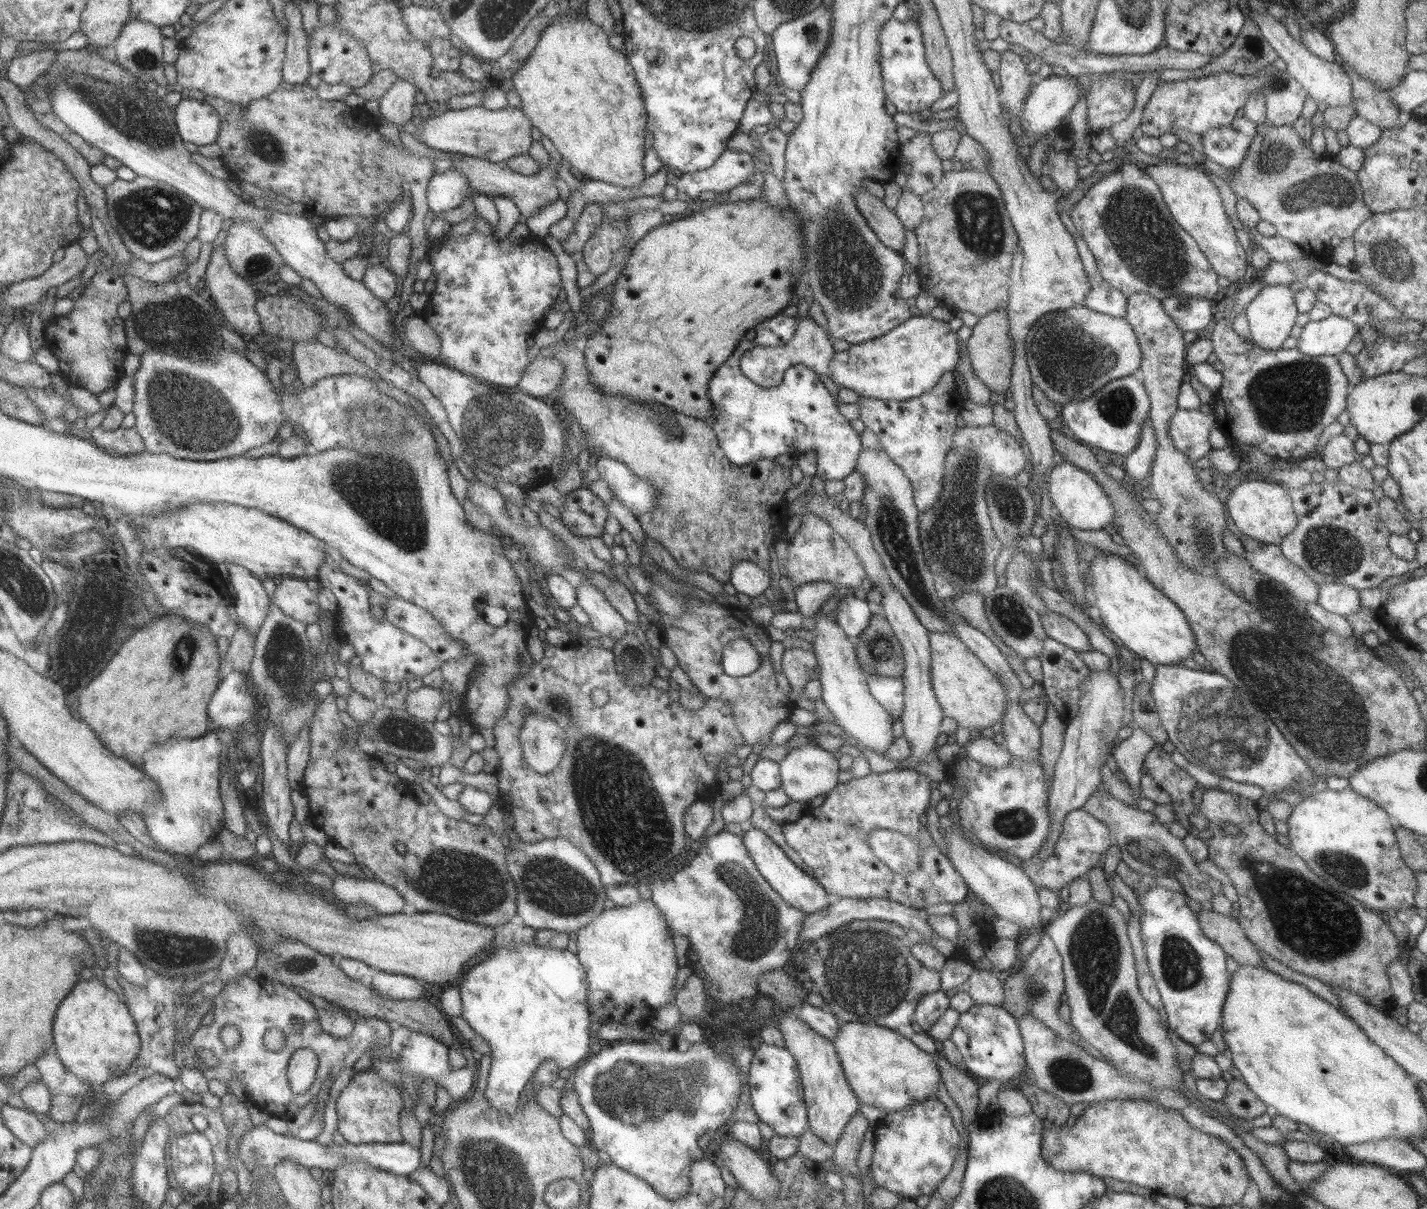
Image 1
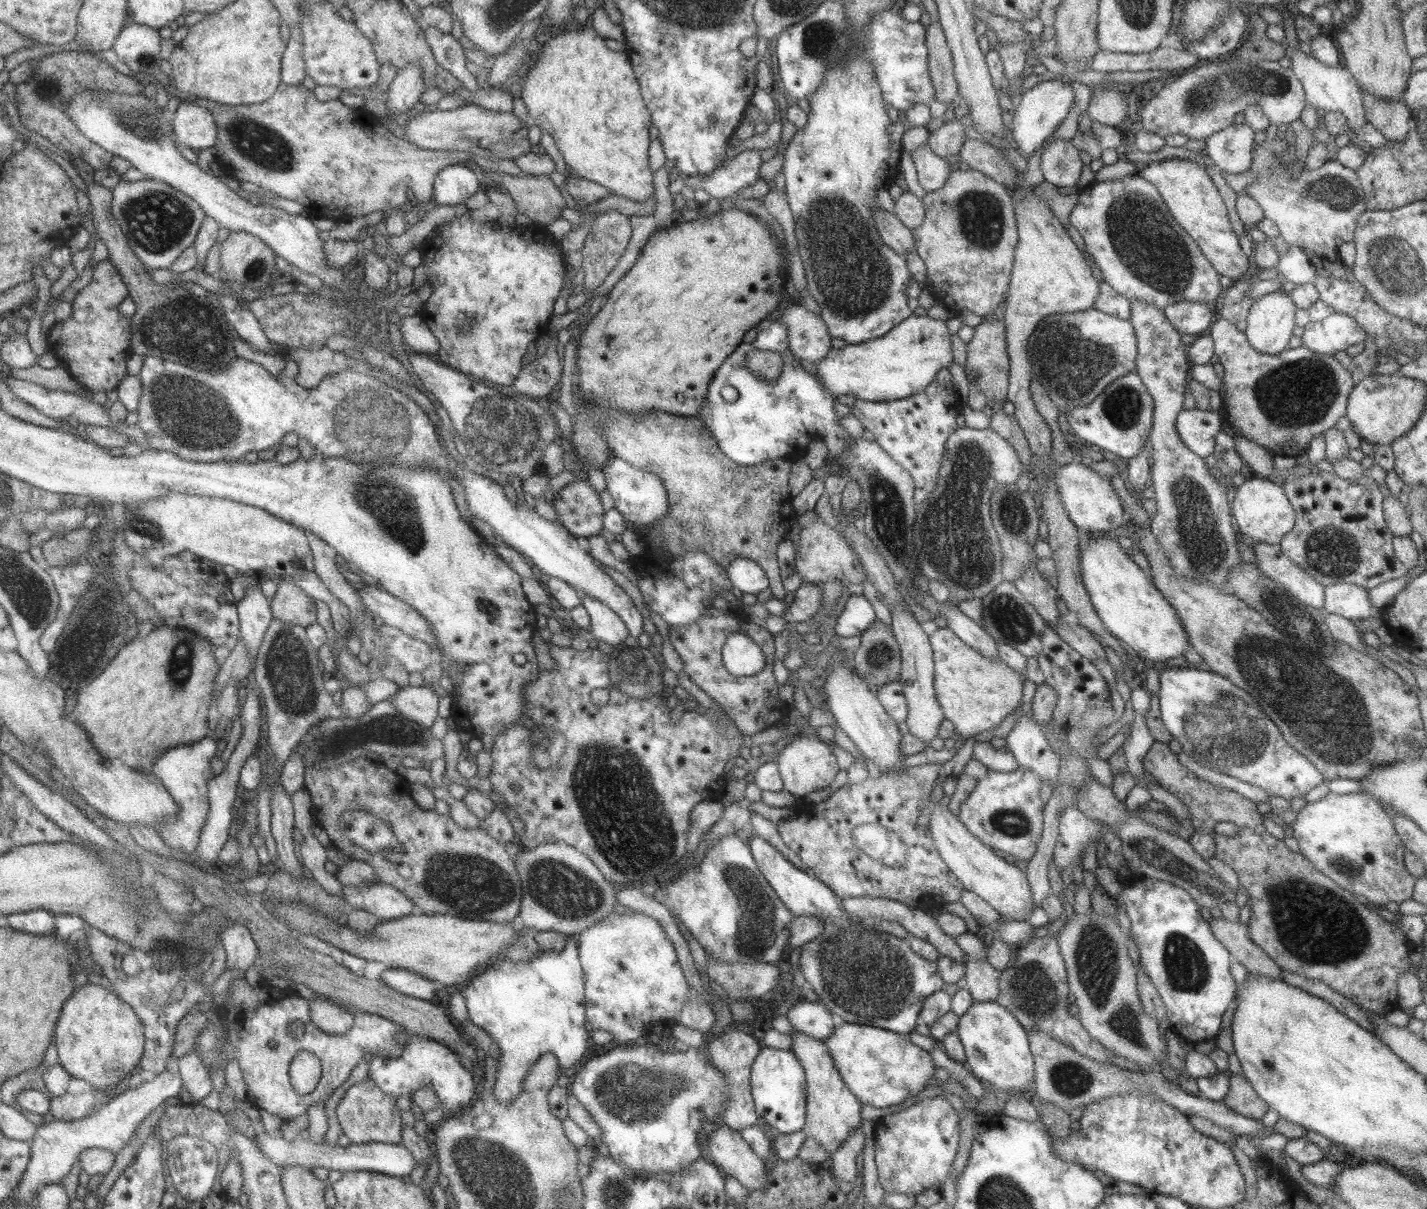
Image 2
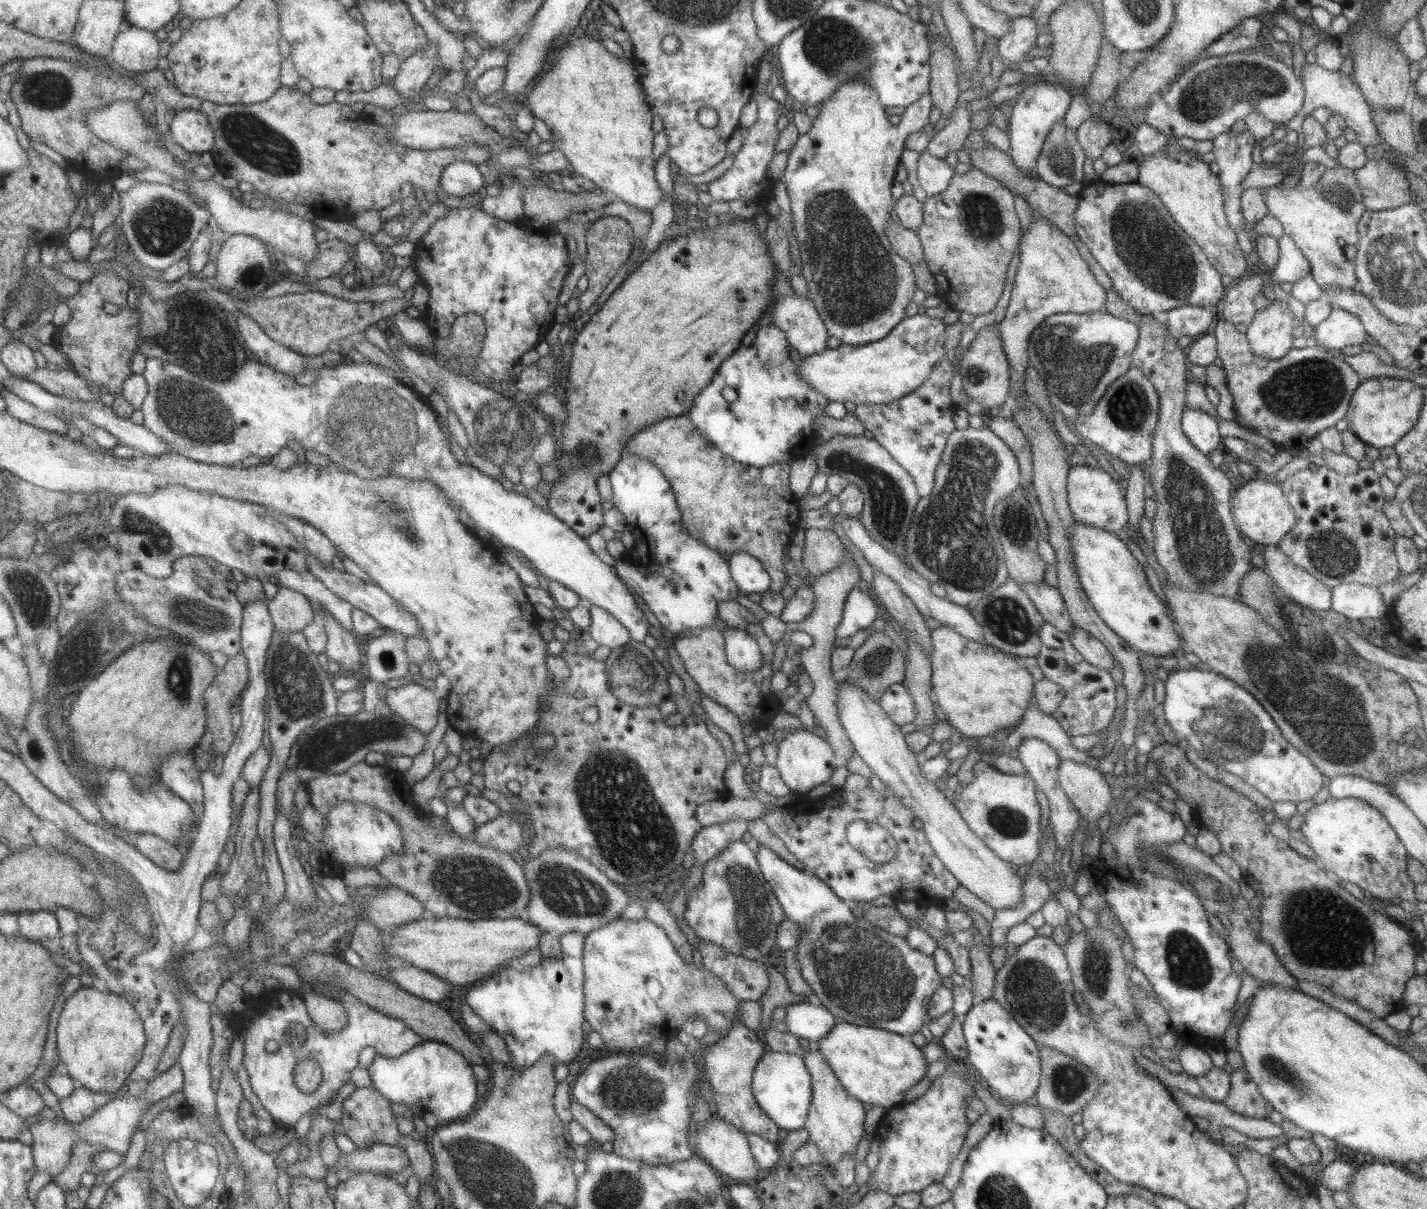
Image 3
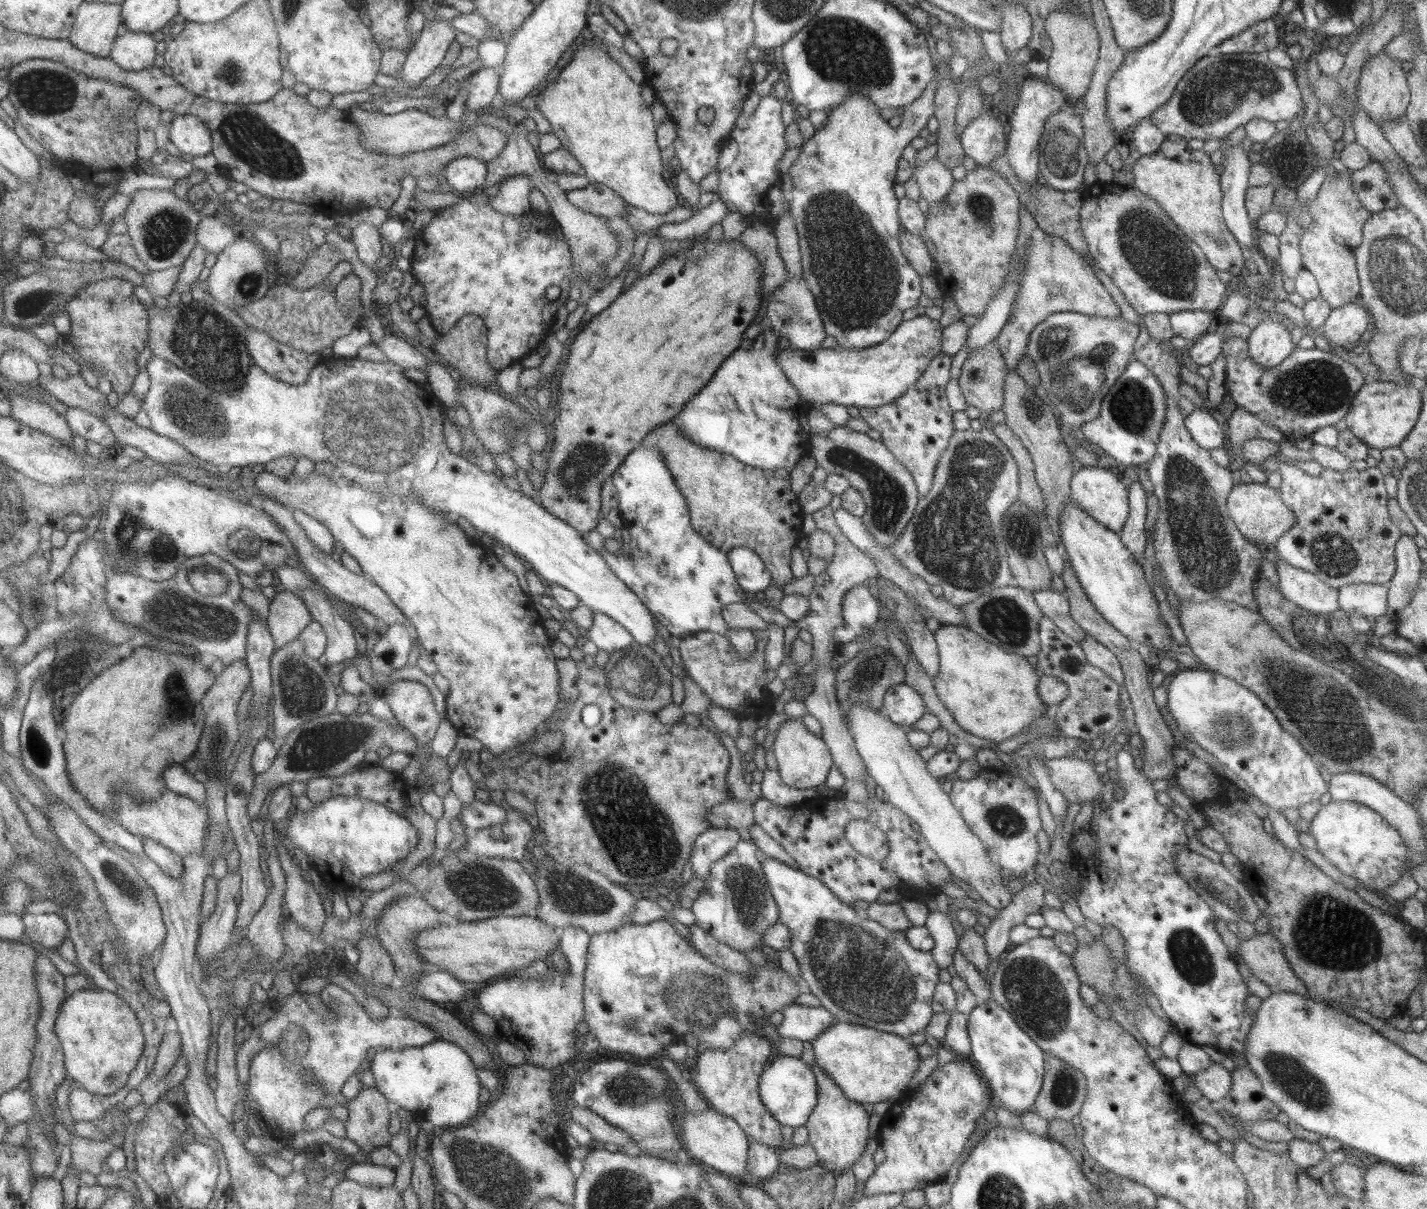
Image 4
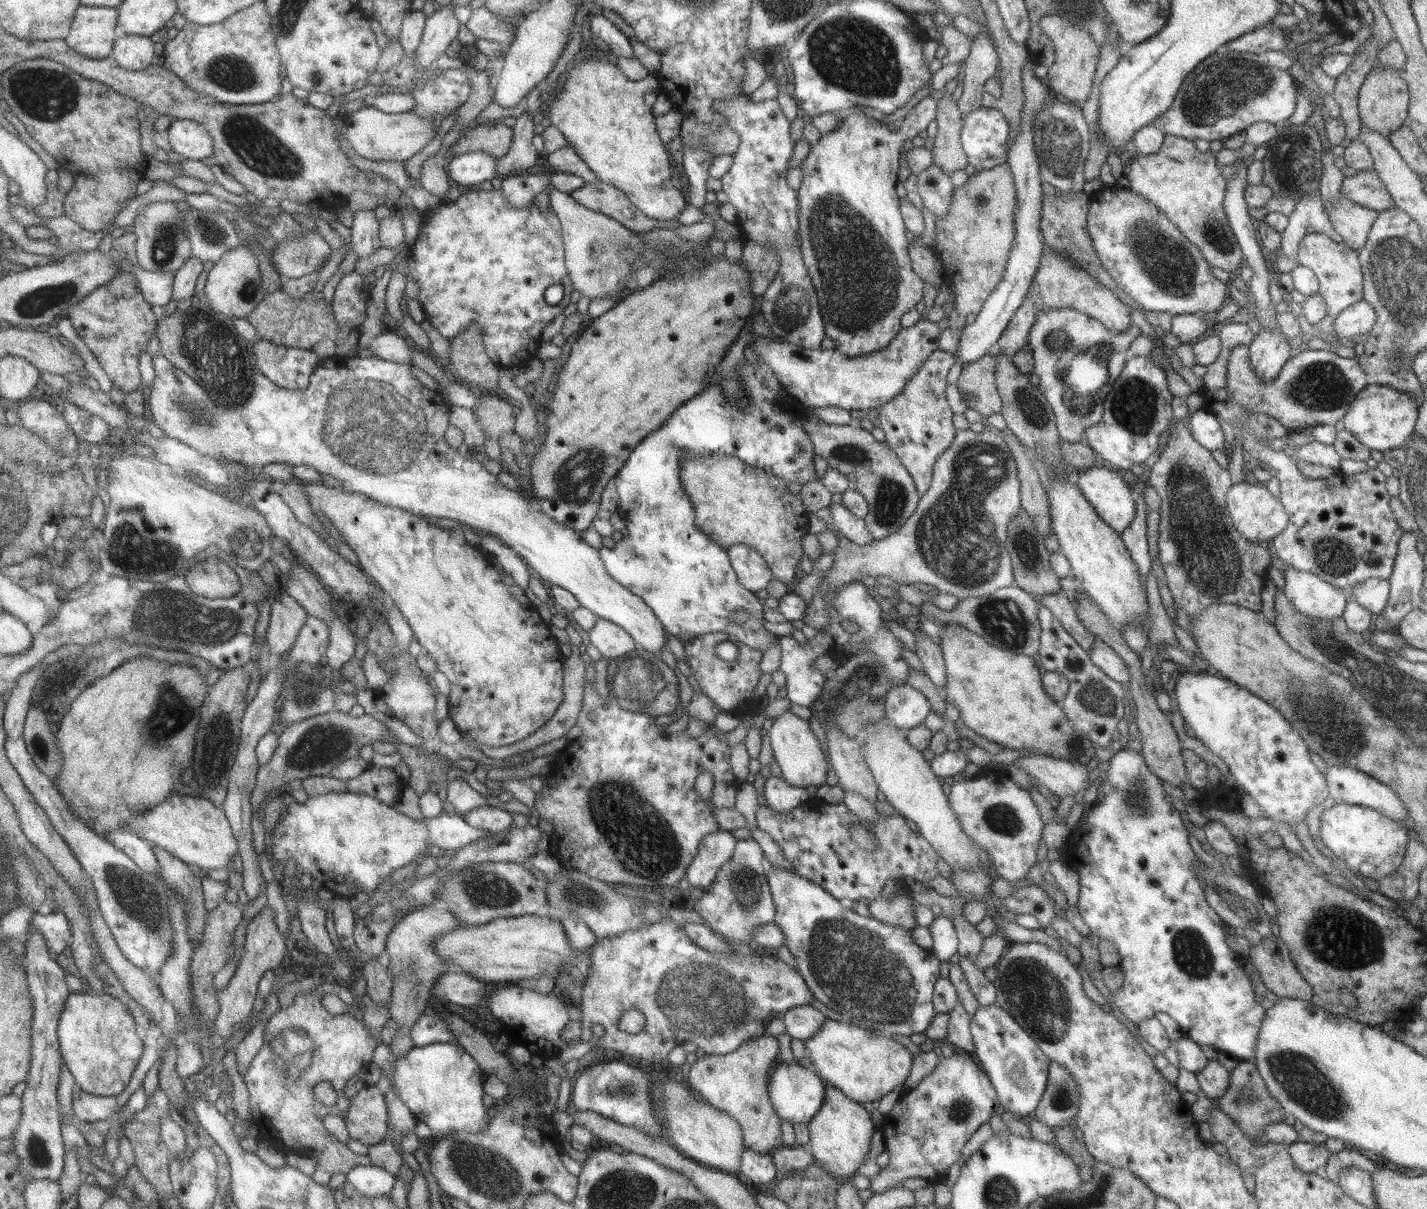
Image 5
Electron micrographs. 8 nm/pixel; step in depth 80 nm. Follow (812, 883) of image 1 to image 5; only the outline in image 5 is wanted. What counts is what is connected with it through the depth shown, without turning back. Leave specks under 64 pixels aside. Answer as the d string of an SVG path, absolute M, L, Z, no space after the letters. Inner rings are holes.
M772 867L766 878L775 908L773 924L784 934L784 946L793 955L794 968L815 999L841 1014L839 1022L851 1020L855 1026L865 1026L866 1029L871 1026L883 1030L884 1034L901 1036L921 1034L930 1025L935 1014L931 1000L934 983L940 977L939 961L932 950L913 943L910 931L906 929L889 927L869 916L858 916L854 908L843 908L826 890L795 876L791 869Z

